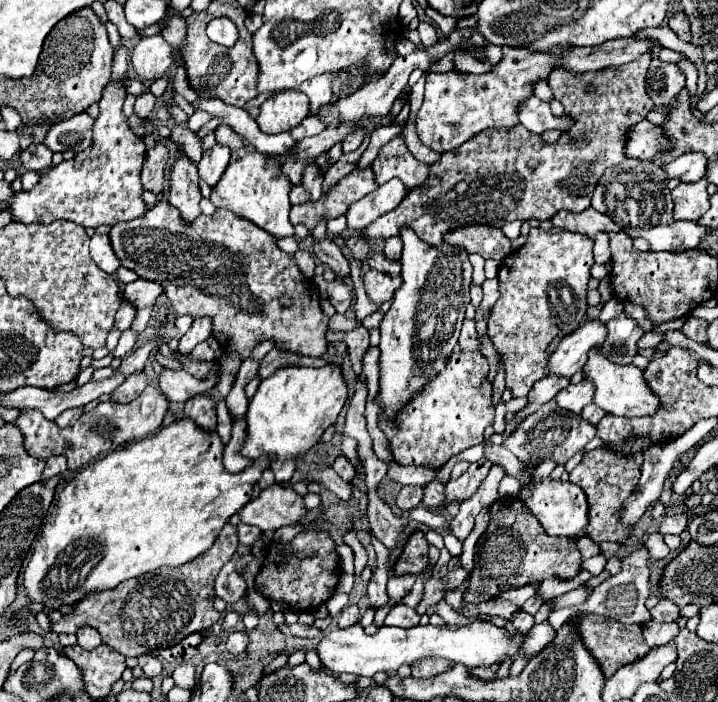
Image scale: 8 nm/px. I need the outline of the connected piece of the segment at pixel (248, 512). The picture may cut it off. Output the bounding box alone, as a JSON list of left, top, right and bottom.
[241,485,305,531]

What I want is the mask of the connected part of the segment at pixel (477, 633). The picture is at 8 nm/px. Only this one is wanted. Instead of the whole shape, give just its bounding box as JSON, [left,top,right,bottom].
[317,621,555,677]

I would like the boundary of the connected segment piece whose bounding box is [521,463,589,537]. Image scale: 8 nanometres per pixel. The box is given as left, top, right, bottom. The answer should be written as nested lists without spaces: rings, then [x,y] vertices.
[[[525,463],[525,469],[529,471],[527,475],[527,481],[521,483],[521,487],[529,487],[531,489],[531,495],[527,499],[523,499],[523,503],[533,511],[533,515],[539,519],[543,531],[551,537],[575,537],[577,533],[581,533],[587,525],[587,513],[589,513],[589,507],[587,507],[587,499],[585,499],[585,493],[579,485],[575,483],[563,483],[563,481],[557,481],[557,479],[541,479],[541,481],[535,481],[533,479],[533,473],[535,473],[535,467]]]

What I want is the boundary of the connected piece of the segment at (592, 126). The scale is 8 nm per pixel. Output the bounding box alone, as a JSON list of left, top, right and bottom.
[363,57,653,245]

